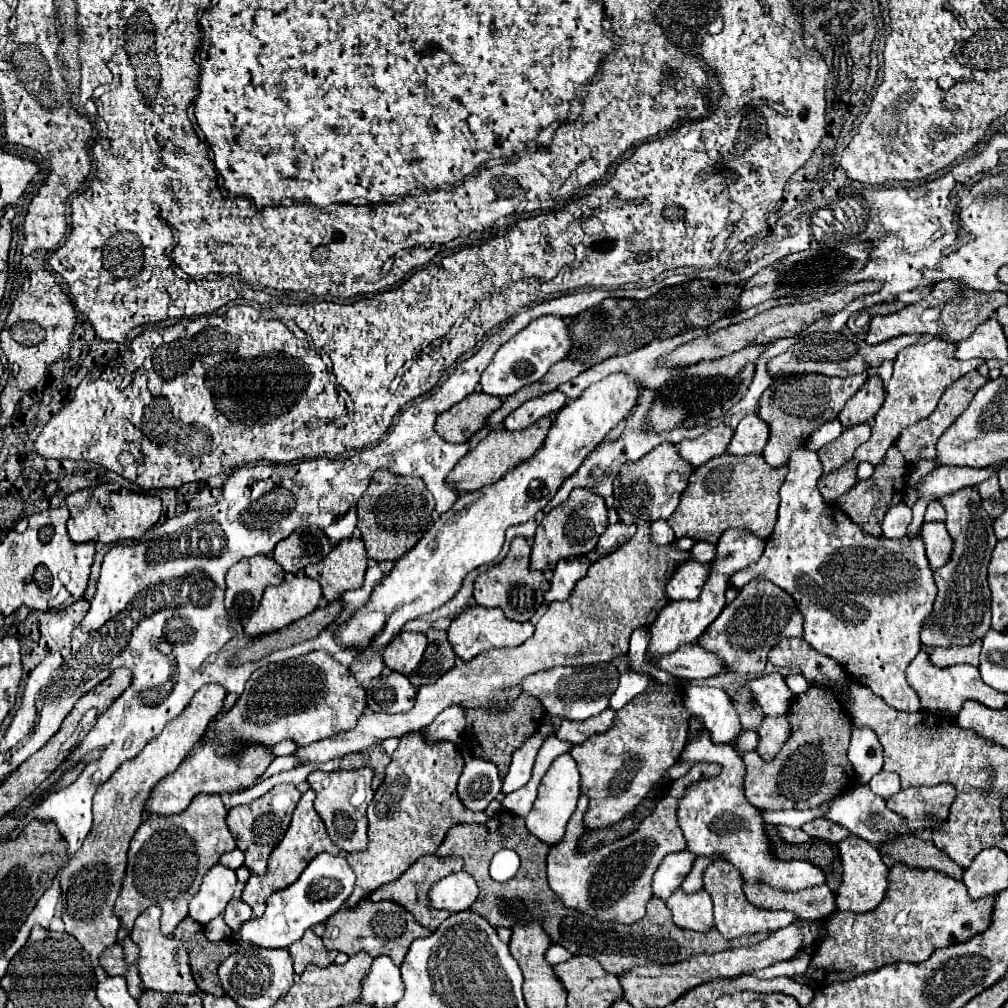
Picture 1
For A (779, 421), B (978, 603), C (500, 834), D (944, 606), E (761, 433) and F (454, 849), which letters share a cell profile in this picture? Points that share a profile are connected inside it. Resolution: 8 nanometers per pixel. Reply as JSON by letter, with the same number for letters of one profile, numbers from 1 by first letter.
{"A":1,"B":2,"C":3,"D":2,"E":4,"F":3}

